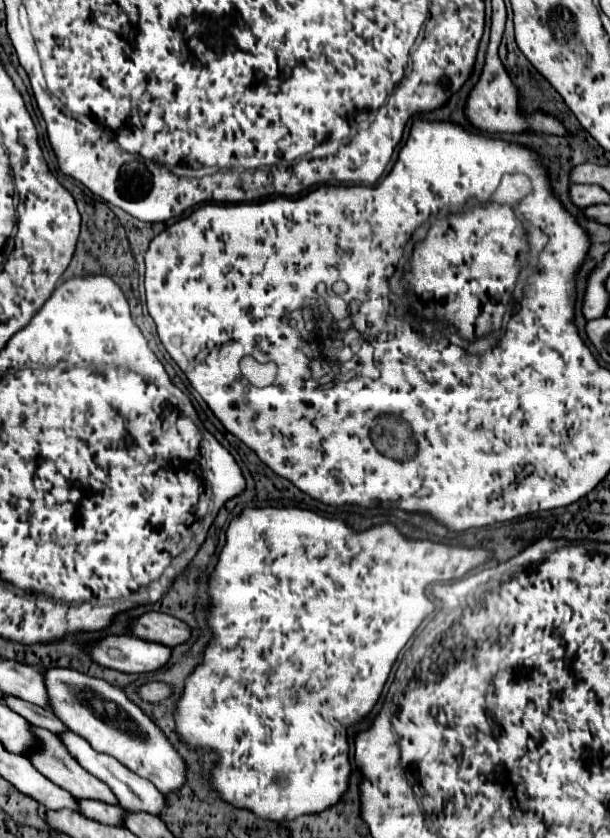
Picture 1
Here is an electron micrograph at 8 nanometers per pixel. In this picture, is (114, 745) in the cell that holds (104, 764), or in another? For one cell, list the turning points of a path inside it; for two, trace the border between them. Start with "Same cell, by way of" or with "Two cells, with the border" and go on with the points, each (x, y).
Two cells, with the border (69, 730), (84, 737), (96, 751), (111, 755), (114, 759), (120, 761), (124, 767), (136, 773), (136, 775), (148, 779), (165, 794)

